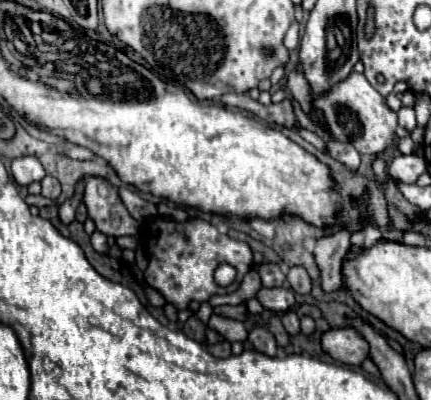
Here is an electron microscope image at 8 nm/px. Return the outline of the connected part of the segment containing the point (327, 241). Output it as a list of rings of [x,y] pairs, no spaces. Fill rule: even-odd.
[[[339,227],[339,231],[333,231],[329,235],[323,235],[315,243],[315,263],[321,271],[321,287],[323,291],[337,291],[343,285],[341,279],[341,261],[351,247],[349,243],[349,231],[347,227]]]

